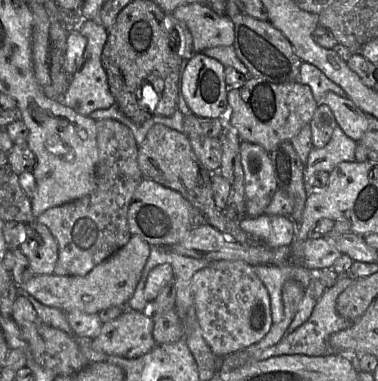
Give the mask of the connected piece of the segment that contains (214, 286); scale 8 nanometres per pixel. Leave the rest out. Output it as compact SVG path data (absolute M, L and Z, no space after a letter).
M219 260L197 271L192 278L196 318L213 354L225 357L258 343L273 325L268 290L244 261Z

